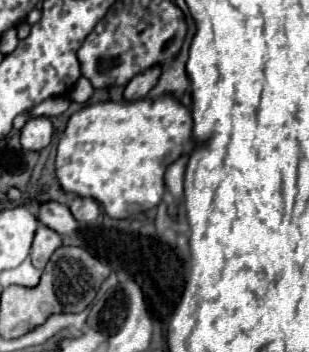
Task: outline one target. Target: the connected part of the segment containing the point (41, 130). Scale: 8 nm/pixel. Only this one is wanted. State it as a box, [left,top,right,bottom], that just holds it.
[21,118,53,150]

